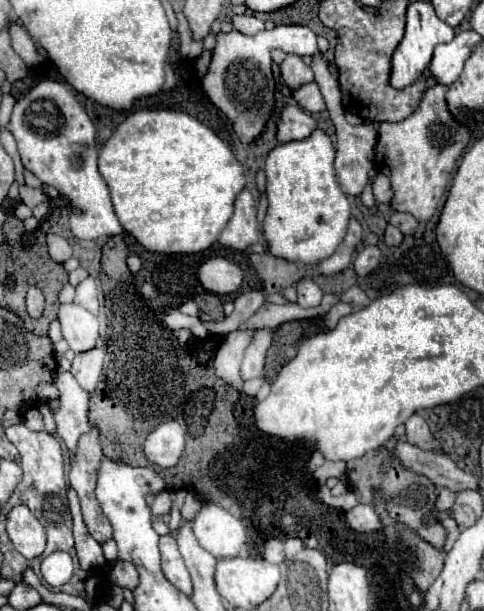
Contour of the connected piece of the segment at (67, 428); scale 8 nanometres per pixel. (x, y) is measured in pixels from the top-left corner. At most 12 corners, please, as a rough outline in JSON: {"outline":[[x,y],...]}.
{"outline":[[57,372],[57,436],[69,462],[77,442],[89,432],[89,394],[73,372]]}

